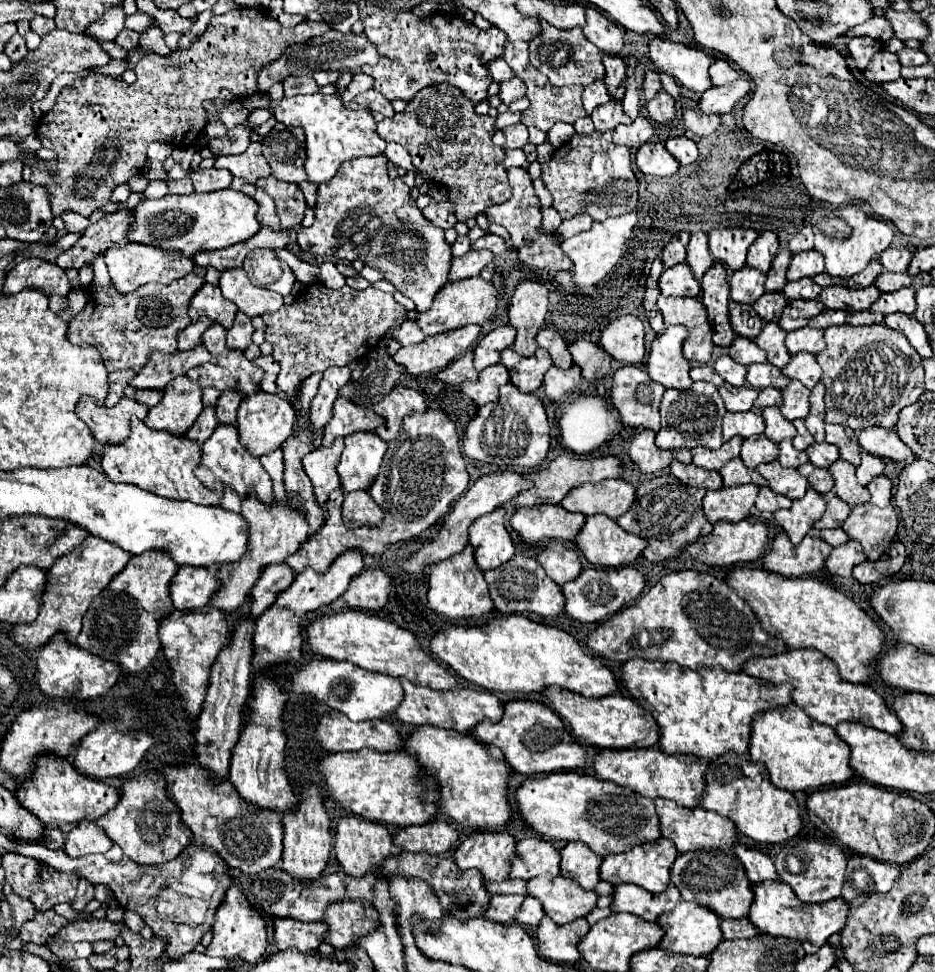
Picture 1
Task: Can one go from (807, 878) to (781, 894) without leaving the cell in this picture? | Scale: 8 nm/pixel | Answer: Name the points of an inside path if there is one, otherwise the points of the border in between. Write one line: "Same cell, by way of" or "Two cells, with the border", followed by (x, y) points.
Two cells, with the border (778, 881), (788, 884), (801, 902), (808, 903), (808, 905), (817, 905)

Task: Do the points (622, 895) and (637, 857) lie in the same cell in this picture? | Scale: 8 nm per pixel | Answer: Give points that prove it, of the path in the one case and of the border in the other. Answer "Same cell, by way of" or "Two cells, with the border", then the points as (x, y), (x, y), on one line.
Two cells, with the border (614, 885), (631, 883), (632, 885), (649, 890), (649, 892), (659, 893), (667, 890), (671, 884)

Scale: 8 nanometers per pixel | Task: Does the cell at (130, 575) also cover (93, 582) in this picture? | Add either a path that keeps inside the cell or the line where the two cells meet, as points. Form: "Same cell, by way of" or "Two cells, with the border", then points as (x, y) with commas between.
Two cells, with the border (88, 609), (90, 609), (92, 599), (97, 594), (100, 594), (104, 587), (110, 585), (111, 580), (123, 570), (127, 562), (131, 560), (132, 555)

